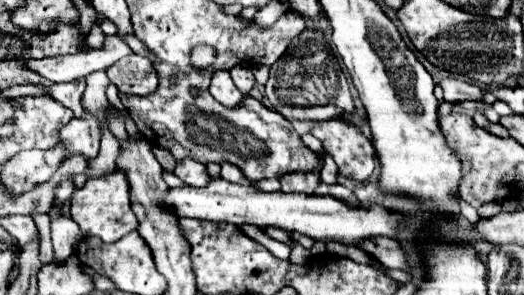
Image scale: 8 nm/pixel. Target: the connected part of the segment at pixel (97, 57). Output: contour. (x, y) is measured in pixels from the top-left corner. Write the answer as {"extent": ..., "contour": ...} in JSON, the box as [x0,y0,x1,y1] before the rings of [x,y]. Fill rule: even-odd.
{"extent":[26,36,132,84],"contour":[[[106,36],[106,44],[102,50],[94,48],[88,52],[28,60],[26,66],[30,66],[30,70],[34,70],[36,74],[42,74],[42,78],[50,78],[50,82],[58,84],[58,82],[74,82],[92,72],[106,70],[114,62],[130,54],[132,50],[118,36]]]}

